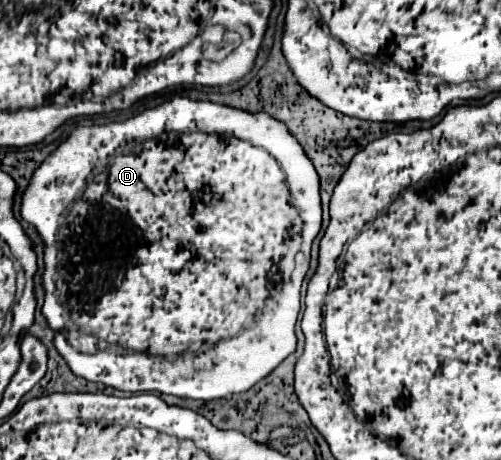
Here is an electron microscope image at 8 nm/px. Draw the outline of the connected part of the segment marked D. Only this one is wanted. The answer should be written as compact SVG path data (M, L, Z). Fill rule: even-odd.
M173 93L168 99L155 107L145 108L137 115L125 120L110 121L103 126L75 128L73 134L35 170L31 184L23 194L21 216L27 222L31 222L43 236L45 245L45 271L41 274L42 287L45 291L43 314L49 326L55 330L57 350L59 354L63 354L73 374L83 376L89 382L103 382L123 392L161 392L161 394L173 394L179 398L215 400L215 398L225 398L225 396L249 390L255 382L271 374L297 348L295 322L301 308L299 290L309 268L311 242L321 228L319 174L315 172L313 162L305 156L299 142L291 138L291 132L287 130L287 126L265 112L249 114L245 110L235 110L235 108L227 108L227 106L219 106L211 102L195 102L181 93ZM175 130L183 130L183 132L203 130L207 134L203 132L183 134ZM299 250L305 250L305 264L295 262L295 256L299 254Z

